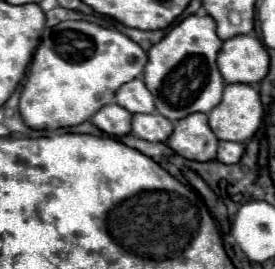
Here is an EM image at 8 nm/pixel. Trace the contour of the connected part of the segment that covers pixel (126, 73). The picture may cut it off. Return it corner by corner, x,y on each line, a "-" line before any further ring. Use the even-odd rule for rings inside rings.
84,20
60,22
48,40
38,46
26,84
20,92
20,114
34,130
78,126
94,116
98,108
112,104
116,90
142,74
146,52
128,36

